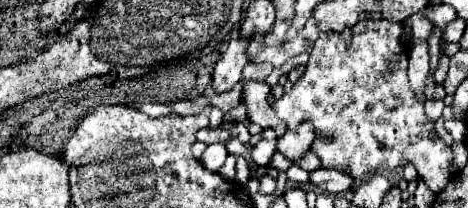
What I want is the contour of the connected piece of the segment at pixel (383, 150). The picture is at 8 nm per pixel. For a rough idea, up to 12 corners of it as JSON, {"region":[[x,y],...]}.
{"region":[[400,24],[322,32],[274,102],[314,124],[324,168],[360,182],[452,150],[408,86]]}

